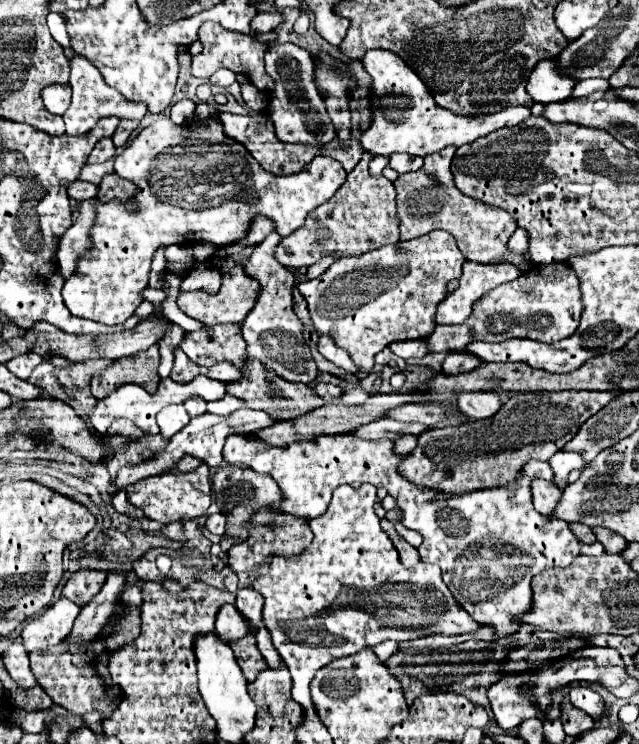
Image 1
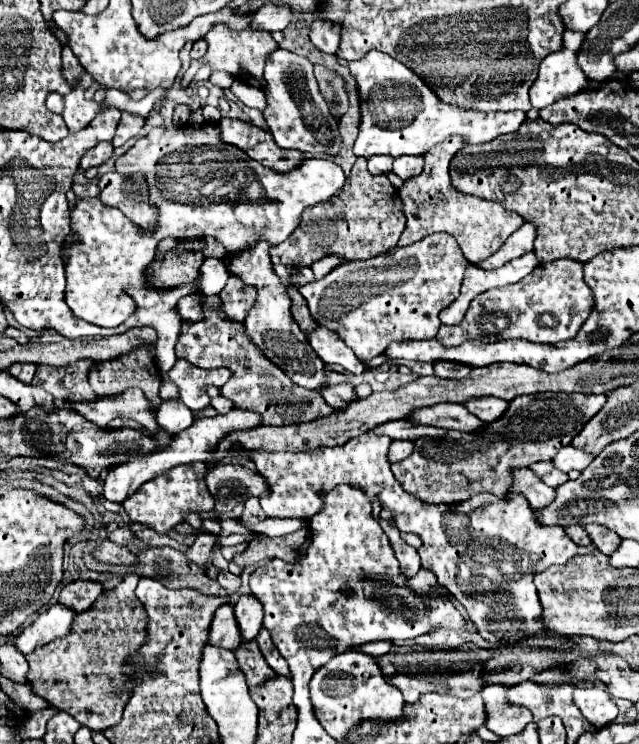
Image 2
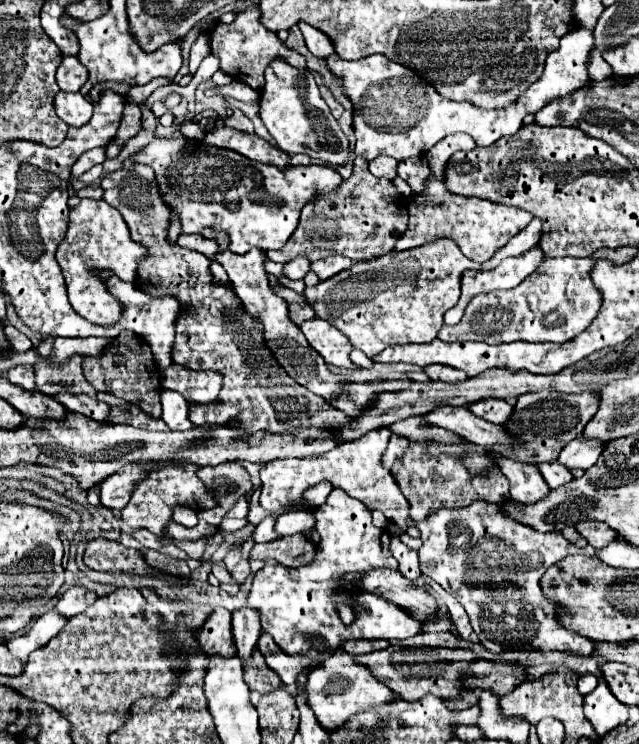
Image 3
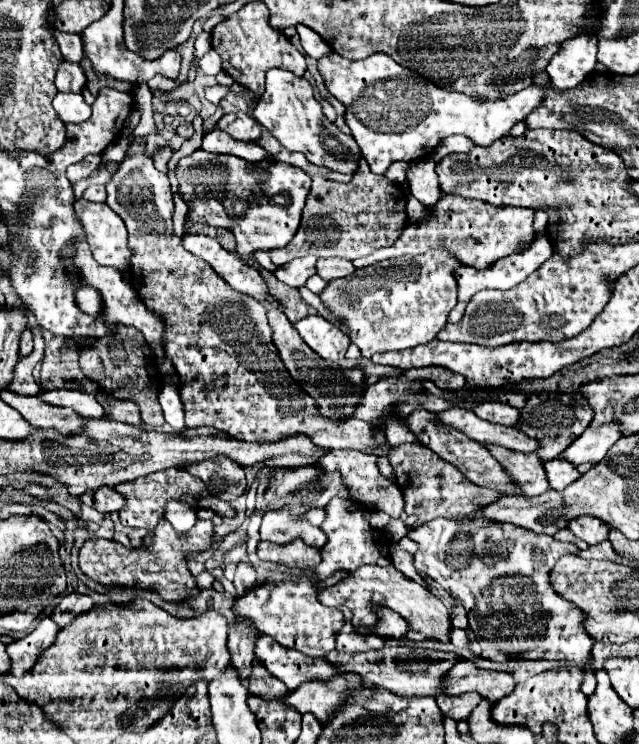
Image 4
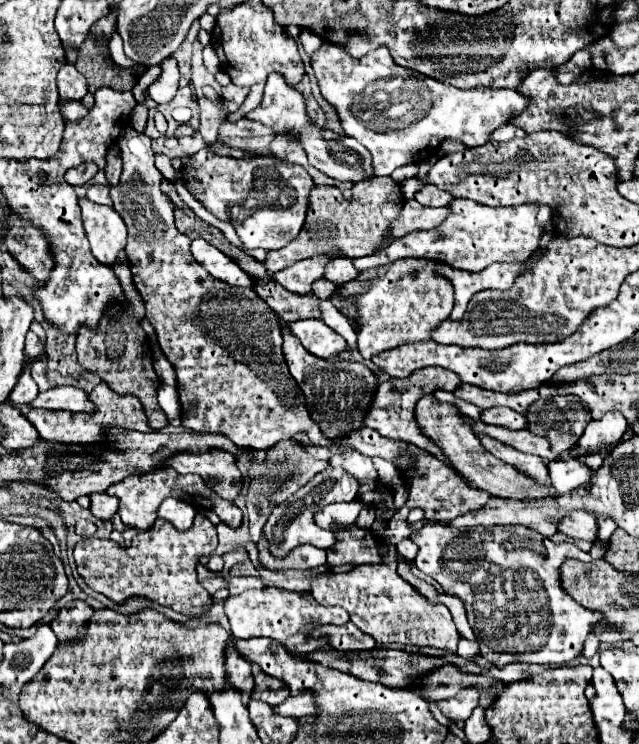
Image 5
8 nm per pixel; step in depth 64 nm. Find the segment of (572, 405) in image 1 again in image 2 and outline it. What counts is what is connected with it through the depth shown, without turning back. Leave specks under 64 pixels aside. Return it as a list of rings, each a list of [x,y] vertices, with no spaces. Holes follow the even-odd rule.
[[[552,392],[548,400],[540,400],[536,394],[518,396],[510,402],[504,418],[486,424],[482,434],[448,430],[448,436],[442,440],[416,440],[414,452],[394,464],[394,478],[402,484],[404,492],[418,496],[424,504],[460,504],[482,492],[504,496],[512,486],[512,468],[552,460],[562,446],[572,442],[604,402],[606,394]]]

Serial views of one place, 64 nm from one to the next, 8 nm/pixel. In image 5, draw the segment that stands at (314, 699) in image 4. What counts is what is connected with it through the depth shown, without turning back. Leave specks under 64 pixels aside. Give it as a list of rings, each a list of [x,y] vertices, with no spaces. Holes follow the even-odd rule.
[[[302,692],[298,696],[290,696],[282,704],[274,706],[274,712],[278,712],[280,716],[288,716],[288,718],[302,718],[302,716],[316,714],[314,694],[312,692]]]

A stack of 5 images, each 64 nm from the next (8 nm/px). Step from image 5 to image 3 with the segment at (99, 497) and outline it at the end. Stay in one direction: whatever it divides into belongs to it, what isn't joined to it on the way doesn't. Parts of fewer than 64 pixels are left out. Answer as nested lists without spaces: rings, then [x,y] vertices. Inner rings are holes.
[[[126,464],[122,472],[110,476],[100,484],[100,504],[110,510],[122,510],[128,504],[132,488],[138,480],[144,480],[150,472],[144,472],[138,464]]]

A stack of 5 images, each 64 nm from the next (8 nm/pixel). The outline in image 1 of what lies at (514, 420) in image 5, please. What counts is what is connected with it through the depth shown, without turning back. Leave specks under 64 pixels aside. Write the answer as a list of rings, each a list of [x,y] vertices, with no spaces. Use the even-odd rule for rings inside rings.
[[[470,392],[470,394],[460,394],[458,406],[460,410],[470,416],[472,420],[484,420],[494,416],[498,408],[502,406],[502,398],[496,392]]]

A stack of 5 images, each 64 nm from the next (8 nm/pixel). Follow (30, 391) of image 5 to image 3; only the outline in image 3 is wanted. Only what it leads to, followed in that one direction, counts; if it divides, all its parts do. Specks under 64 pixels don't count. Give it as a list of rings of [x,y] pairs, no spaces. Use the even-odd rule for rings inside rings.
[[[14,366],[14,370],[10,368],[10,372],[6,372],[6,378],[10,380],[10,384],[22,388],[22,390],[34,390],[34,368],[32,366]]]

